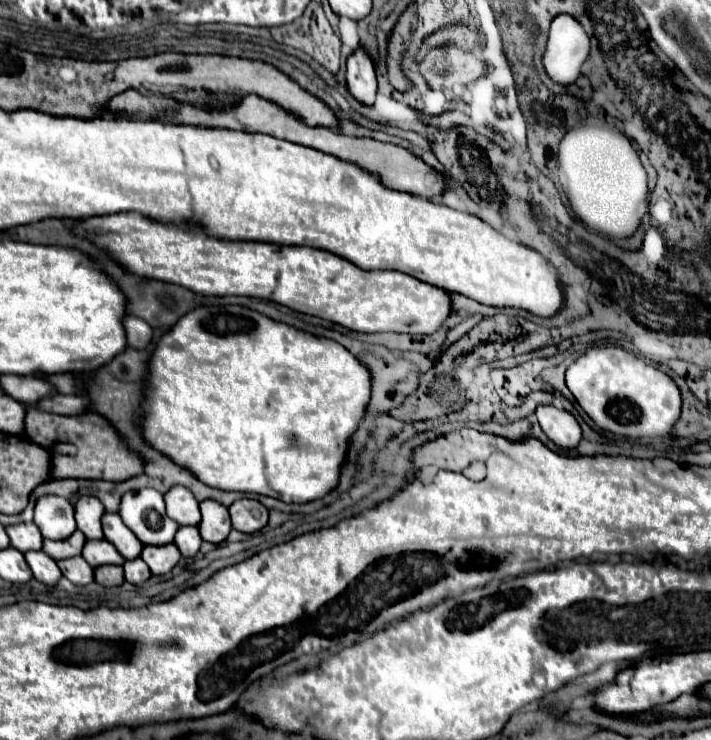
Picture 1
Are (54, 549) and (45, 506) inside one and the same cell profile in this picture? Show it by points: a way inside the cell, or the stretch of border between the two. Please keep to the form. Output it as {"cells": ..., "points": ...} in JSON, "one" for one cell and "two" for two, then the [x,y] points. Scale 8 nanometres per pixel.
{"cells":"two","points":[[45,540],[63,541],[64,539],[68,539],[68,537],[70,535],[73,535],[74,531],[77,530]]}

